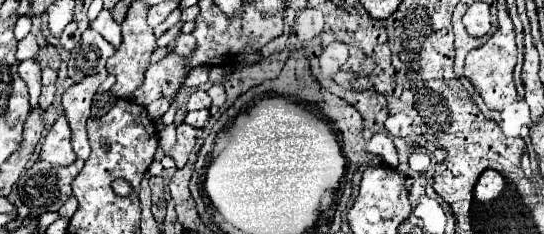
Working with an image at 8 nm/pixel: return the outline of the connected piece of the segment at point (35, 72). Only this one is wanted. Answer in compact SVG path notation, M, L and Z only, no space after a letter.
M22 61L18 71L22 73L22 79L26 81L28 93L30 93L30 105L36 107L38 105L38 97L40 97L40 81L42 81L42 67L34 61Z

